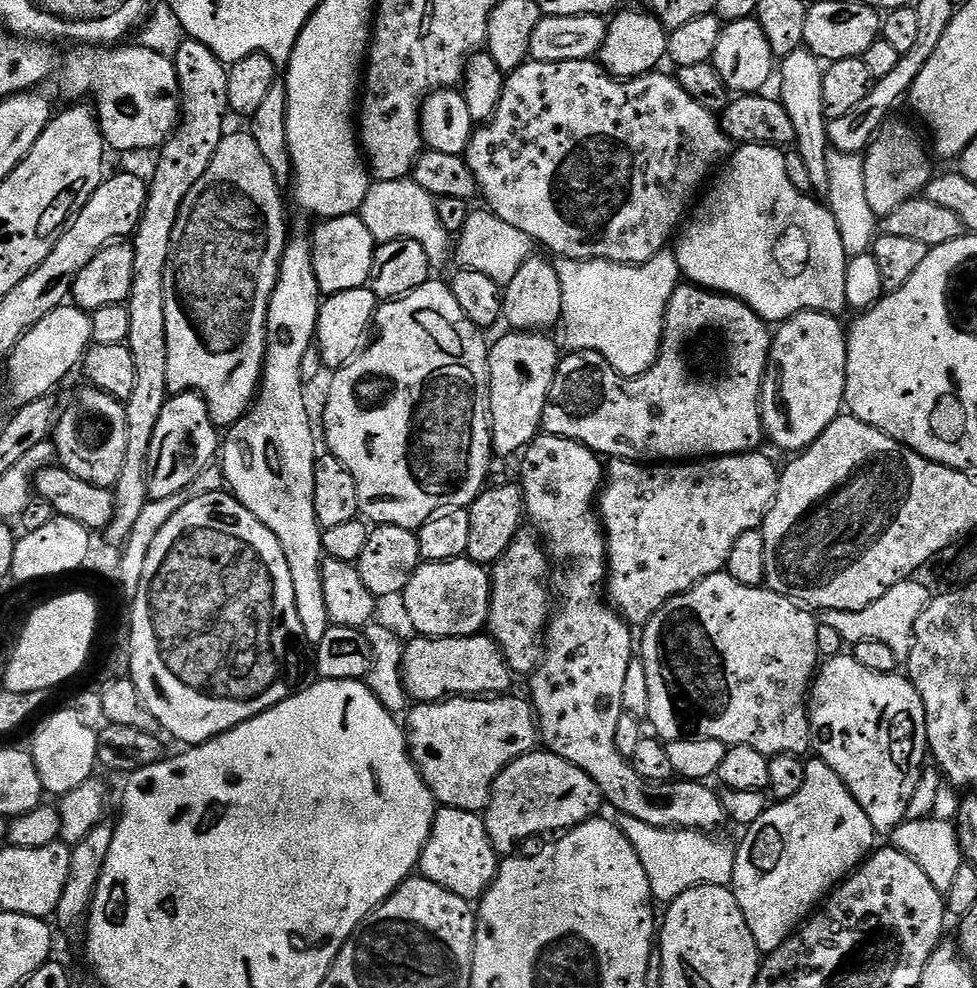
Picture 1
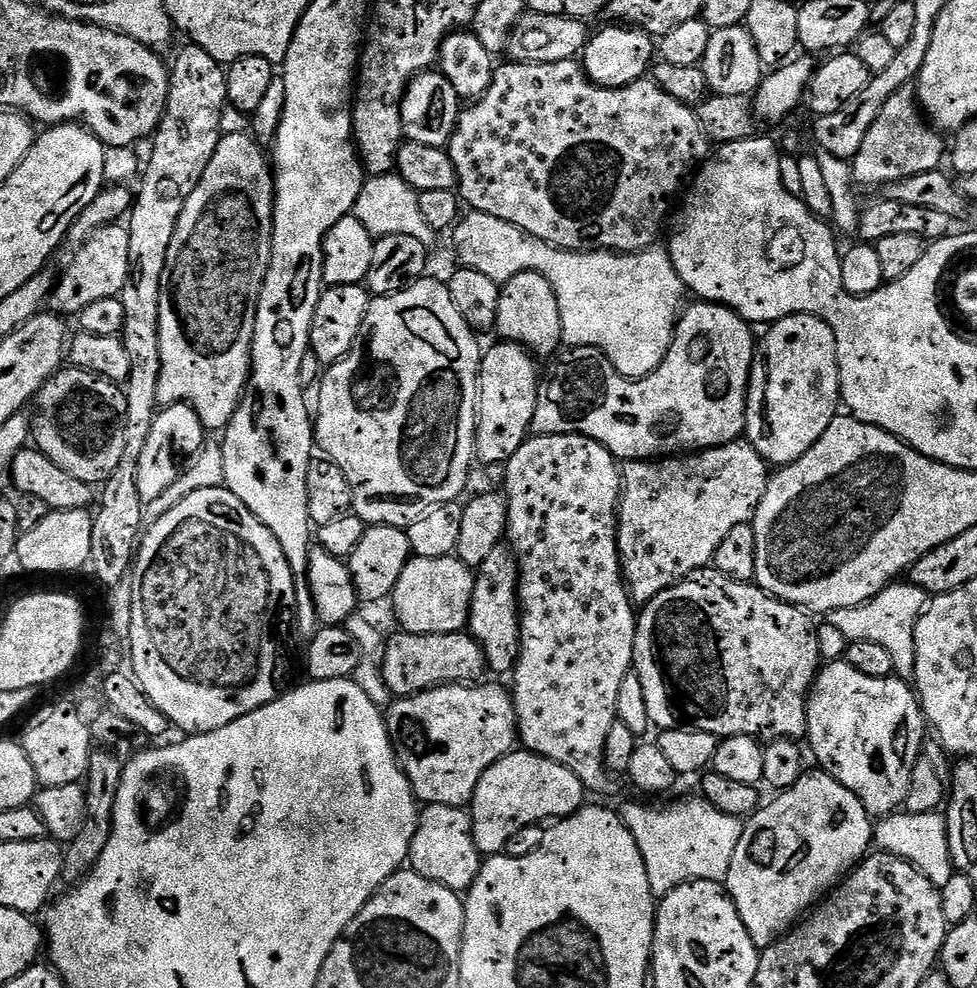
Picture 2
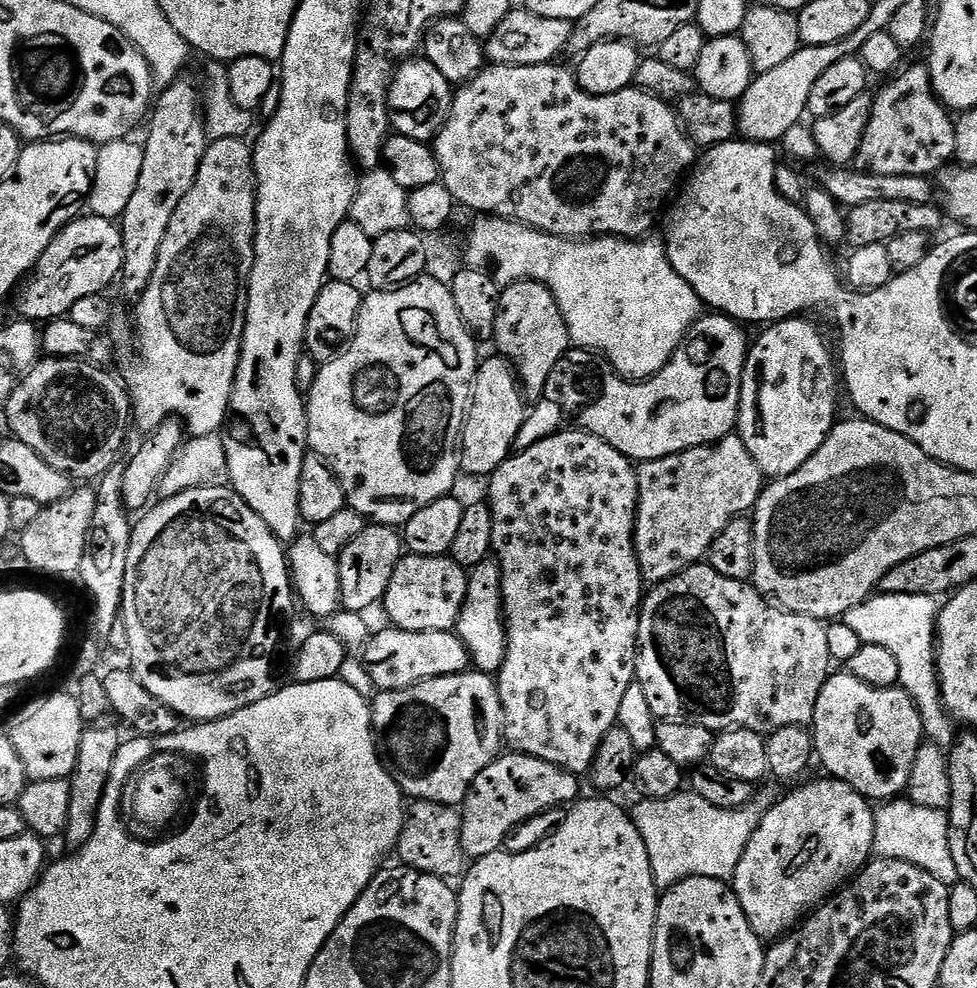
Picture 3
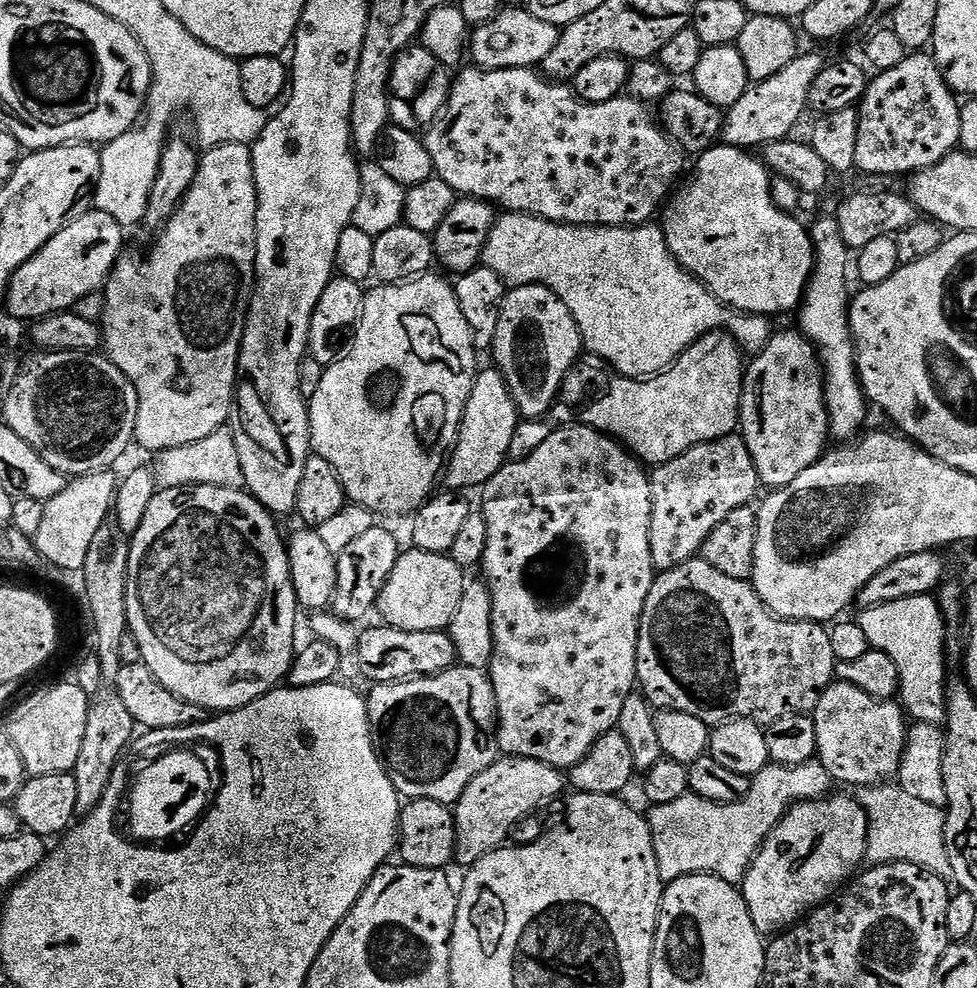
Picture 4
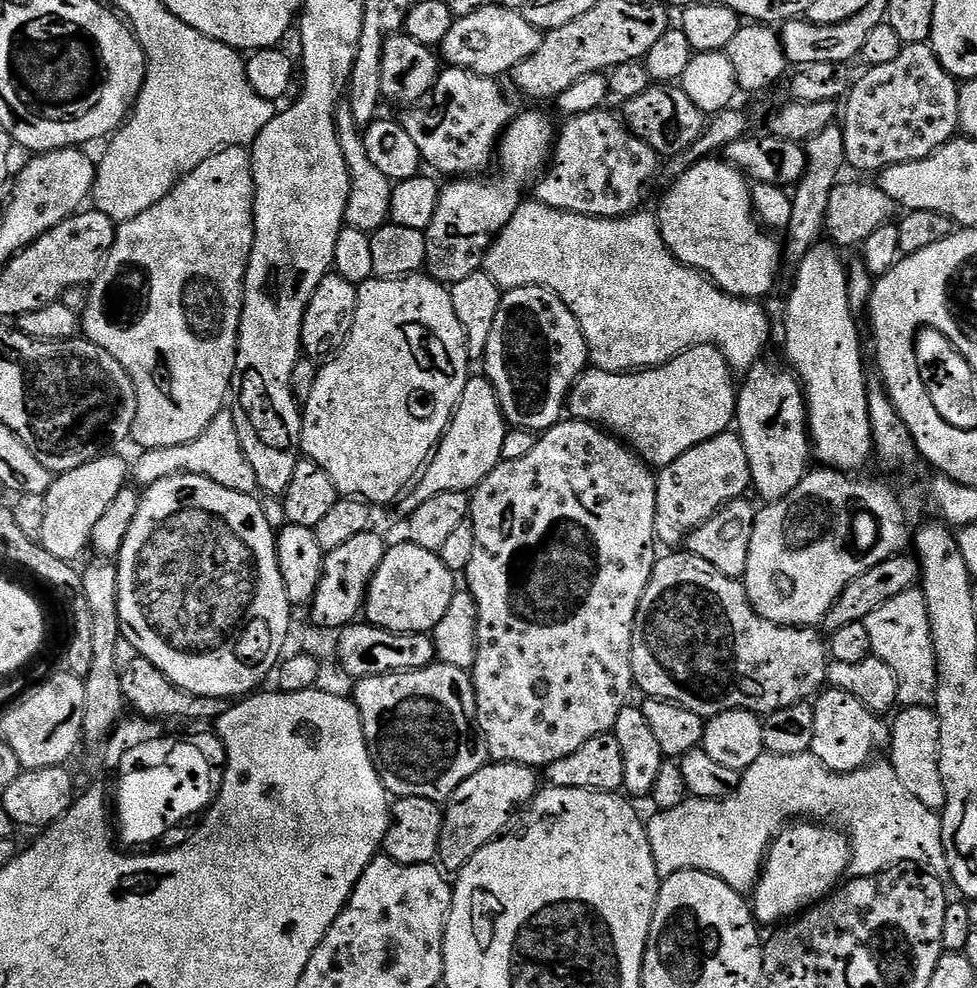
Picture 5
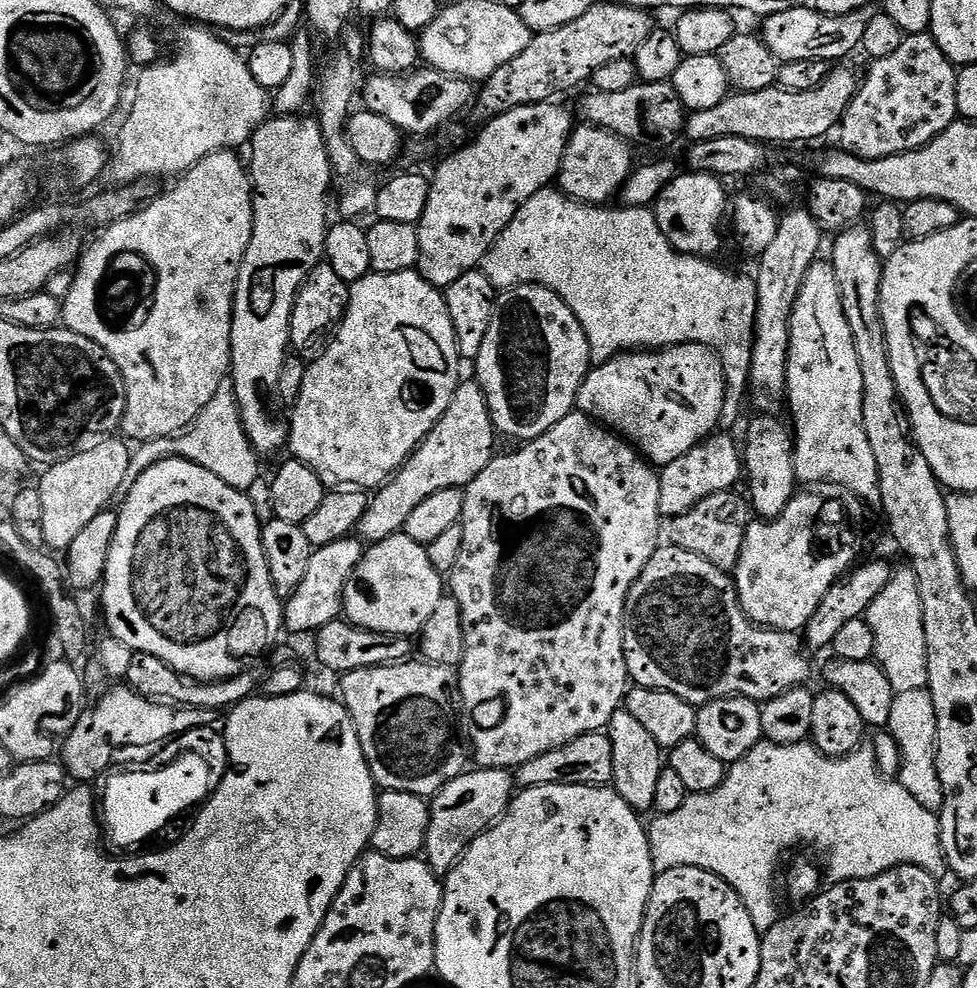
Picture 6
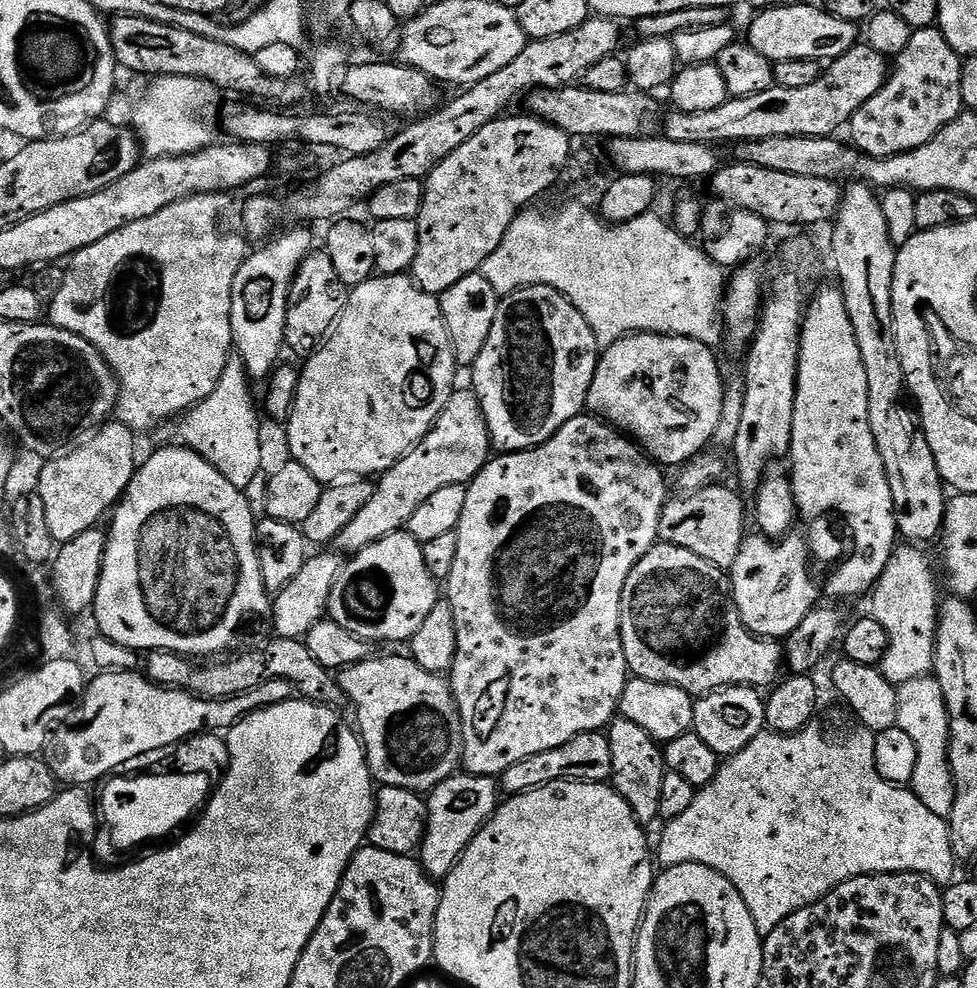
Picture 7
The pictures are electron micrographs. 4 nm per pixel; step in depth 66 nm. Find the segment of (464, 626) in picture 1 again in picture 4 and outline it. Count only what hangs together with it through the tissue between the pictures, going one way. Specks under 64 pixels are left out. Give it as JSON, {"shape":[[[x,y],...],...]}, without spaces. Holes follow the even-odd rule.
{"shape":[[[417,548],[401,551],[392,573],[380,590],[378,613],[385,625],[398,630],[447,629],[462,600],[466,583],[465,569],[452,561],[451,555],[430,554]]]}

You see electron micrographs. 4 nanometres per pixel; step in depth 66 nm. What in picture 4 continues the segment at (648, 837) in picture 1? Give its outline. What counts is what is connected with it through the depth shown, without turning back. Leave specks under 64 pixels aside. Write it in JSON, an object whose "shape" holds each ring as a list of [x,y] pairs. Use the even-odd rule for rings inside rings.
{"shape":[[[812,762],[796,767],[773,763],[751,777],[752,785],[744,800],[733,804],[715,804],[689,794],[678,798],[678,802],[655,805],[646,819],[652,831],[661,880],[707,874],[739,885],[768,837],[770,825],[777,824],[793,804],[823,797],[829,791],[825,776],[824,769]]]}

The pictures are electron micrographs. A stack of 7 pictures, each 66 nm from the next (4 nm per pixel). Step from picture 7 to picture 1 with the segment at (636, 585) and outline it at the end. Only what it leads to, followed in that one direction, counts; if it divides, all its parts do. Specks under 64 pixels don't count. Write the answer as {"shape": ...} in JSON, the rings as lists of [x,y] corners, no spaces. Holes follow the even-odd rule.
{"shape":[[[728,571],[715,572],[702,582],[698,582],[690,590],[680,592],[674,598],[670,598],[654,618],[650,618],[643,625],[644,637],[638,640],[638,656],[646,666],[646,686],[650,690],[650,710],[646,717],[647,723],[652,723],[652,728],[659,739],[667,742],[670,740],[683,740],[694,736],[702,738],[714,738],[718,742],[729,746],[754,746],[758,754],[766,757],[778,755],[792,755],[799,757],[802,752],[812,748],[812,731],[810,730],[810,718],[808,717],[808,697],[810,685],[818,671],[818,665],[822,657],[818,650],[818,630],[820,624],[812,616],[813,613],[807,607],[801,606],[789,596],[783,596],[772,591],[767,586],[751,588],[742,586],[742,582],[734,582],[734,578]]]}

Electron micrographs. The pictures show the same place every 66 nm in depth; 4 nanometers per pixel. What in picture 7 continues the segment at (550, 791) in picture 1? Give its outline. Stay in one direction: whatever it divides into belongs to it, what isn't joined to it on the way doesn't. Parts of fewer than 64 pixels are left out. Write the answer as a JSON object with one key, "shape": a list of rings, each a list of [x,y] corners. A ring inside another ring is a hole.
{"shape":[[[467,774],[451,776],[449,780],[443,780],[438,787],[427,793],[428,825],[418,849],[418,859],[427,876],[437,882],[448,877],[452,867],[470,846],[470,842],[496,811],[496,796],[498,797],[498,784],[493,777]]]}

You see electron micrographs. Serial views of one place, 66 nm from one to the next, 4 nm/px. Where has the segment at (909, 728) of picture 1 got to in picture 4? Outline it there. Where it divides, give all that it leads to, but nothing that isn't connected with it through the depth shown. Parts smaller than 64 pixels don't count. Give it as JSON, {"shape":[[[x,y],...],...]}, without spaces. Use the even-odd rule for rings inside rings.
{"shape":[[[833,682],[820,695],[814,719],[817,730],[815,755],[819,767],[833,781],[875,786],[891,781],[899,773],[909,729],[909,725],[904,724],[906,713],[899,703],[875,700],[856,686]]]}

